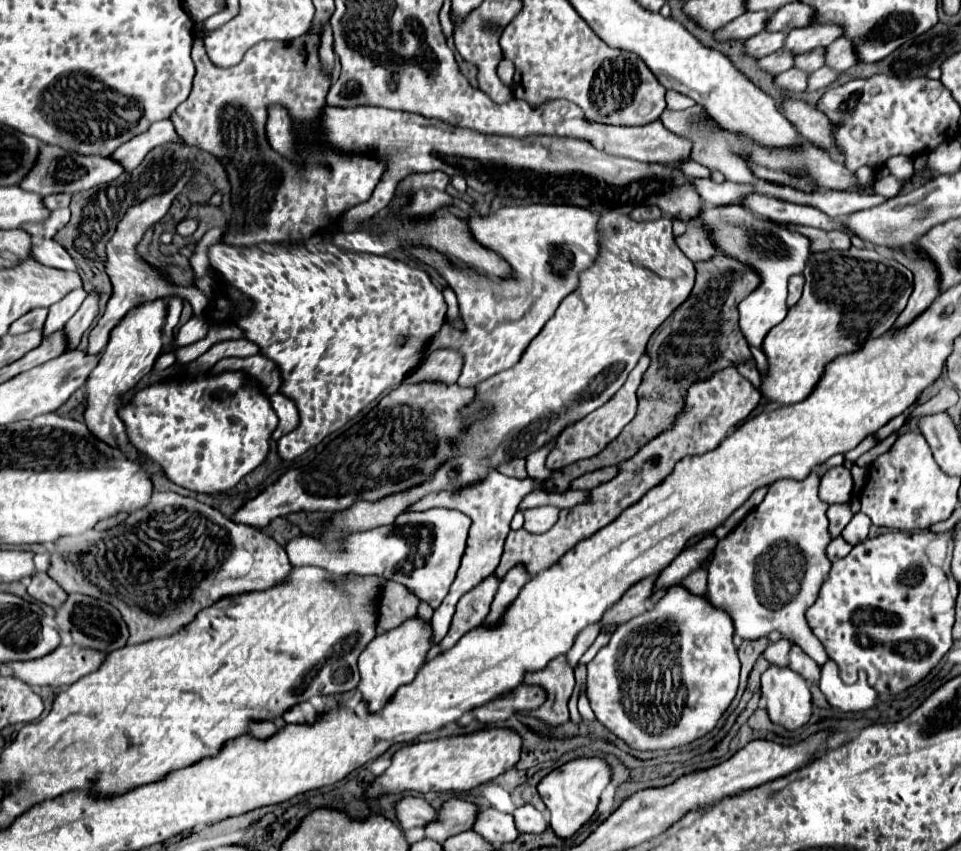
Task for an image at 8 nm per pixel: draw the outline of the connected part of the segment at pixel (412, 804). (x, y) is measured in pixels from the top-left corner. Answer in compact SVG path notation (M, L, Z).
M405 794L403 800L397 800L395 812L401 828L405 830L411 830L415 826L425 826L427 822L437 818L435 810L423 798L417 798L411 794Z

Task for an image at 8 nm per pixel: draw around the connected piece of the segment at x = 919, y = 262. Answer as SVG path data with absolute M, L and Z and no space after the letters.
M893 250L895 258L905 264L907 268L913 270L915 274L915 290L907 302L907 308L899 314L893 330L905 328L907 324L911 324L911 320L919 318L931 304L933 300L939 296L939 280L937 280L937 270L935 266L921 254L915 254L911 250Z

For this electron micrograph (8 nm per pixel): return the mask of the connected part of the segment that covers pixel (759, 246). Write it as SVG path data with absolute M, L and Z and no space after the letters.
M703 204L701 214L691 220L705 232L711 232L715 246L721 254L735 256L735 260L743 260L743 264L751 264L755 272L759 272L761 284L739 304L739 326L745 334L749 346L759 346L767 332L777 326L787 316L787 280L793 274L801 274L805 262L811 254L811 240L801 232L789 230L785 224L779 224L769 218L761 218L741 204L727 204L727 208L715 208Z

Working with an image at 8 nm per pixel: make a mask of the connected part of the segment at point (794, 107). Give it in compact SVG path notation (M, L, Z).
M787 98L783 102L783 110L785 110L783 114L787 116L787 120L791 120L797 126L801 136L805 136L807 140L811 140L817 146L833 148L831 122L827 120L827 116L823 116L823 112L819 112L815 106L809 106L795 98Z

